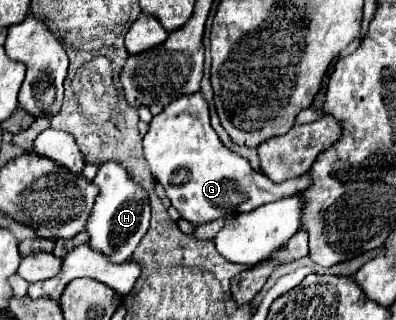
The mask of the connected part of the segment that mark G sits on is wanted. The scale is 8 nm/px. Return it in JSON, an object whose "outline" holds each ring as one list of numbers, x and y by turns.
{"outline":[[199,92,177,98,161,114,153,116,149,130,143,136,143,156,145,156,145,162,149,164,155,180,165,188,165,194,167,194,171,206,181,214,181,218,185,218,187,222,191,222,195,226,211,222,215,218,227,218,227,216,251,212,267,202,275,202,279,198,293,196,293,194,297,194,297,190,303,190,311,184,309,174,303,174,295,180,285,180,281,184,275,184,267,176,263,176,259,170,253,170,247,158,225,148,209,124,209,108]]}

